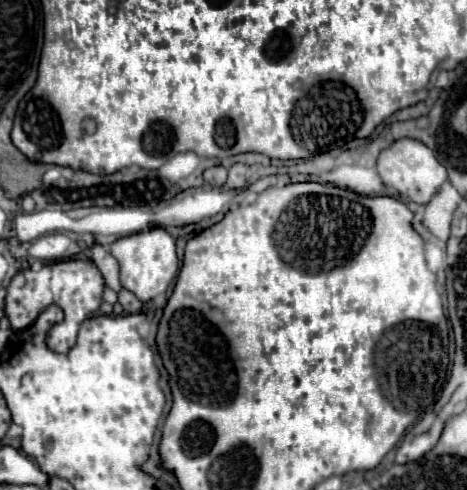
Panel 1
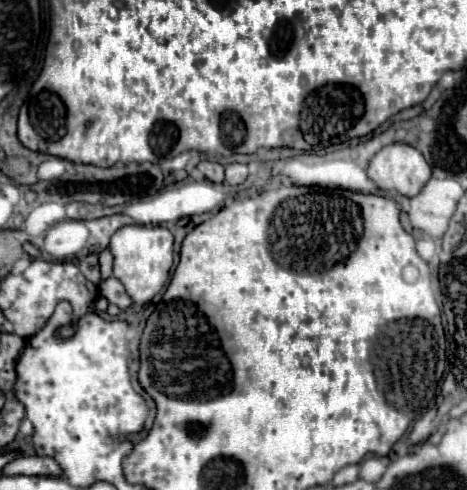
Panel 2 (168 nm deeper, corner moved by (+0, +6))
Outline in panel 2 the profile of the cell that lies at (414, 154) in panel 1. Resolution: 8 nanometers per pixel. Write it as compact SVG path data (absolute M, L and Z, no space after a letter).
M396 142L384 146L370 160L368 176L382 190L398 190L404 196L414 196L432 178L432 166L414 146Z

